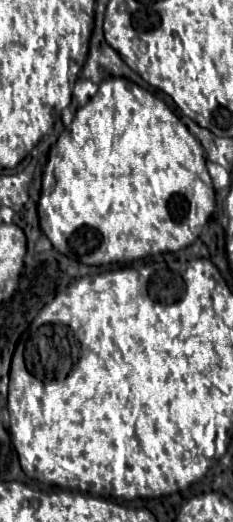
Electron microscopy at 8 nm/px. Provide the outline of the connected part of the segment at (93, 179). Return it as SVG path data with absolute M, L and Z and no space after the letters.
M110 77L100 83L98 93L82 105L72 123L64 129L58 137L56 143L51 148L48 161L42 177L42 195L38 201L38 219L40 219L40 229L44 235L50 239L56 251L62 255L80 261L84 265L108 265L108 263L126 263L126 261L136 261L146 255L156 255L162 251L180 251L200 235L202 227L208 223L210 215L214 213L216 207L216 197L214 197L214 187L212 179L206 171L206 157L200 141L188 131L188 127L164 105L164 101L156 99L152 93L140 89L136 83L128 81L124 77Z

